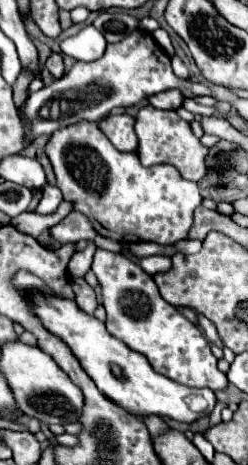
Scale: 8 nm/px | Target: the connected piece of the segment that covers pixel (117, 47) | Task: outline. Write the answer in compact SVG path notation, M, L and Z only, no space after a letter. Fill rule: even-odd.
M137 30L129 34L123 42L107 44L105 54L95 62L75 62L75 66L51 86L33 92L21 110L21 124L25 128L25 142L35 140L43 134L53 134L55 130L77 124L77 122L99 122L117 106L133 106L149 94L163 90L179 90L185 98L213 96L213 92L199 82L181 80L171 70L171 60L167 52L153 40L151 32ZM27 122L31 124L27 130Z

